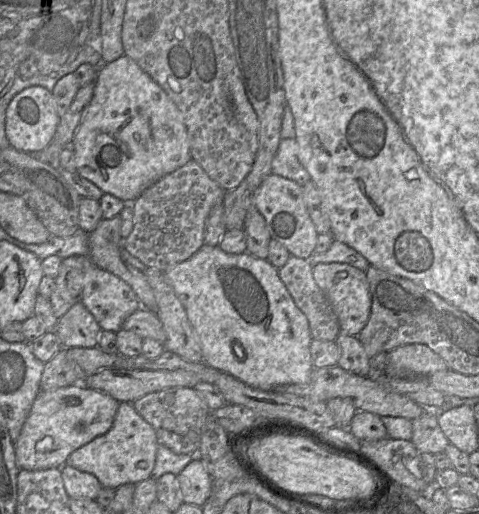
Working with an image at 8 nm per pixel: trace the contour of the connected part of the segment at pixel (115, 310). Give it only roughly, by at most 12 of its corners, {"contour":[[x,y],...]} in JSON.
{"contour":[[98,266],[80,302],[102,330],[118,332],[142,307],[132,288]]}

